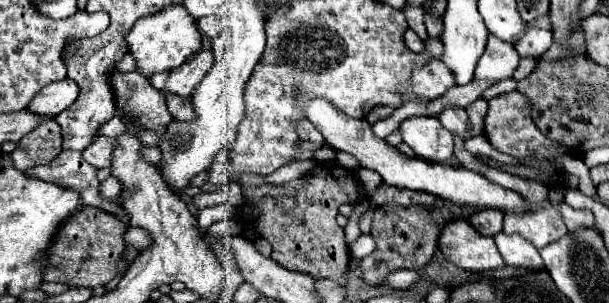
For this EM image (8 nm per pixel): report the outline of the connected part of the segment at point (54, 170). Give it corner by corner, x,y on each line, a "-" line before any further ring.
58,155
52,163
44,165
44,167
32,167
30,171
26,171
26,175
30,177
38,177
42,181
50,181
56,183
64,189
74,189
80,193
82,203
86,205
96,205
112,215
116,215
118,219
124,216
122,207
114,207
112,199
100,199
98,195
98,179
96,179
96,169
82,161
82,155

